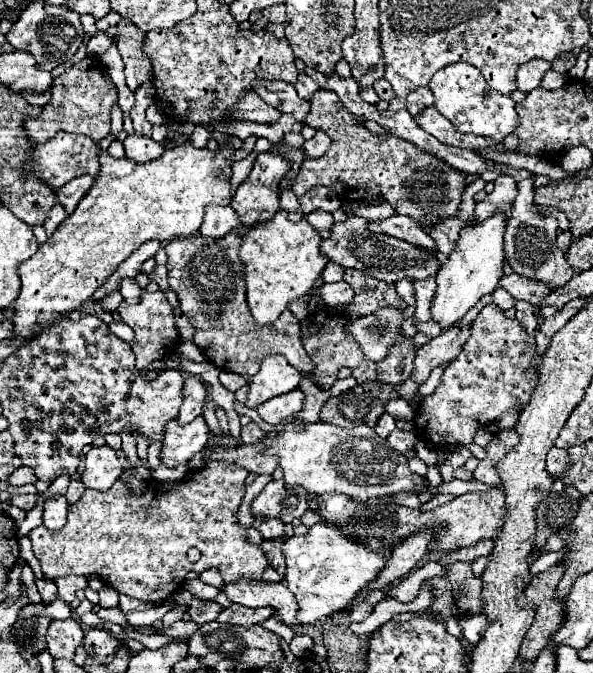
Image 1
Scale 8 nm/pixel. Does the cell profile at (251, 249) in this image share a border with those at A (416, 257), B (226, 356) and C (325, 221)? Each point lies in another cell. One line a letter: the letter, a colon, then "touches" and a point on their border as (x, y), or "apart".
A: touches (321, 253)
B: touches (245, 292)
C: touches (314, 227)

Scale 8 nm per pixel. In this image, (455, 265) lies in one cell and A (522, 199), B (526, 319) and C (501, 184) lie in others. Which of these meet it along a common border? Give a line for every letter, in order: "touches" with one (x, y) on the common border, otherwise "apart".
A: touches (504, 240)
B: apart
C: touches (491, 215)

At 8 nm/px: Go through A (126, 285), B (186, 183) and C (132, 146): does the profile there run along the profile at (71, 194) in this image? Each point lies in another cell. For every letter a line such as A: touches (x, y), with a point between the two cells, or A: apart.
A: apart
B: touches (83, 197)
C: apart

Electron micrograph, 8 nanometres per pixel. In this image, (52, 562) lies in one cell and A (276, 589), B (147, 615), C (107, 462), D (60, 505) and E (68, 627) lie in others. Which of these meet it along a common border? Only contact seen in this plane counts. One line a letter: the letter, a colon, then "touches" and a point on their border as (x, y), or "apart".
A: touches (240, 578)
B: touches (144, 600)
C: touches (104, 490)
D: touches (62, 526)
E: apart

